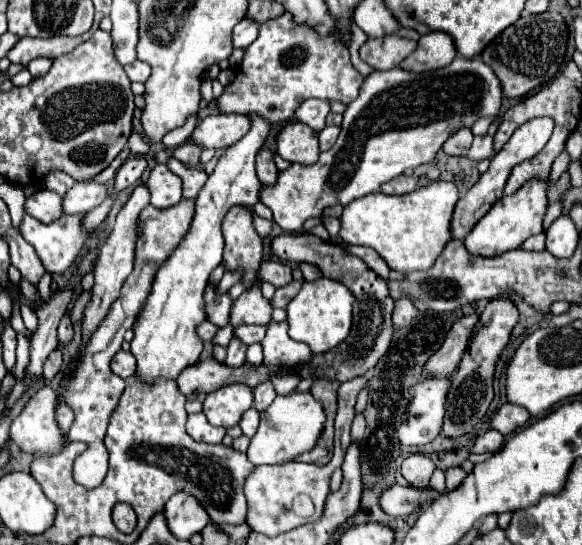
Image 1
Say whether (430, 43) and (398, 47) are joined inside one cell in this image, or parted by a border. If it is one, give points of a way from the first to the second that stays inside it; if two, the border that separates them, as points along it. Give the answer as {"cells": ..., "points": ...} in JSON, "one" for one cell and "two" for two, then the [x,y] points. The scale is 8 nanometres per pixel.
{"cells":"two","points":[[400,67],[402,61],[405,61],[417,49],[418,41]]}

